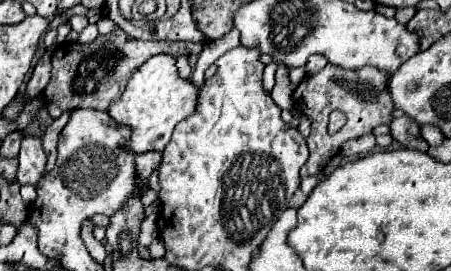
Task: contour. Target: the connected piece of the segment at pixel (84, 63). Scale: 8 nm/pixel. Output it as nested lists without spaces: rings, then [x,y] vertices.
[[[116,25],[114,33],[98,35],[92,43],[62,43],[54,55],[52,55],[52,77],[44,89],[46,97],[46,109],[54,119],[62,115],[66,109],[78,109],[78,107],[90,107],[90,109],[102,109],[106,111],[122,93],[128,83],[128,77],[142,65],[146,59],[158,53],[168,53],[172,57],[178,57],[182,53],[192,55],[200,53],[202,45],[190,43],[190,41],[142,41],[130,37],[124,29]]]

